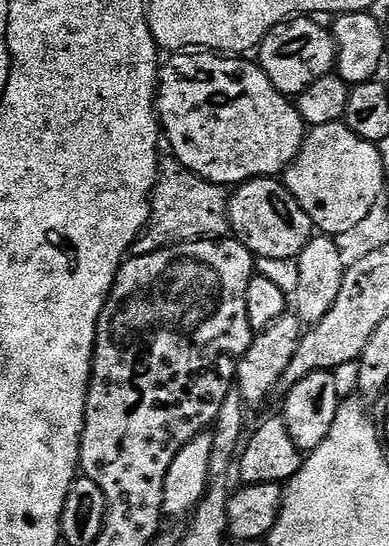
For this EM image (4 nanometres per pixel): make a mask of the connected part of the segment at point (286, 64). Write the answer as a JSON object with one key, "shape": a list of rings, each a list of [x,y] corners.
{"shape":[[[301,16],[278,24],[259,45],[259,68],[272,82],[274,88],[287,98],[302,95],[316,81],[331,75],[335,69],[337,48],[333,33],[314,20],[317,19]]]}

